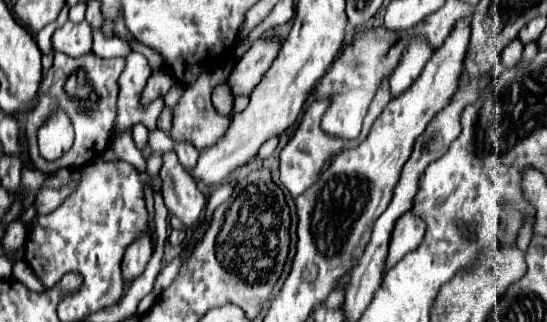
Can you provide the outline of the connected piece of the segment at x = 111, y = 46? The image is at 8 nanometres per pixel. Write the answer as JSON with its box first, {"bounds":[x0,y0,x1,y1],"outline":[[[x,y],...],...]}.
{"bounds":[91,31,131,57],"outline":[[[93,31],[91,51],[101,57],[123,57],[131,53],[131,45],[127,41],[119,41],[119,37],[107,37],[101,31]]]}

